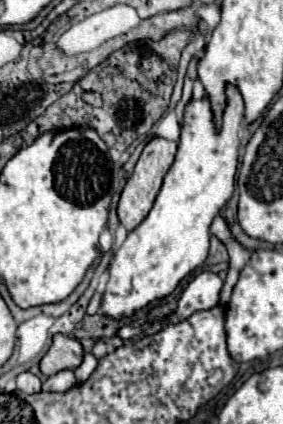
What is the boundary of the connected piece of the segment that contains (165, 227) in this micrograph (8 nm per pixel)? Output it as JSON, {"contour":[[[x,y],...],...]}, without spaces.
{"contour":[[[226,85],[226,107],[222,113],[220,129],[216,129],[214,125],[212,105],[206,95],[202,99],[190,99],[190,103],[184,107],[182,133],[178,141],[176,159],[164,177],[162,189],[148,217],[134,231],[128,233],[122,247],[114,253],[114,259],[110,263],[110,281],[106,285],[102,299],[102,313],[114,319],[130,317],[134,311],[146,307],[150,301],[170,295],[188,273],[192,273],[196,267],[200,267],[206,261],[210,223],[234,193],[234,175],[238,165],[238,129],[242,125],[242,119],[244,119],[244,101],[234,85]]]}

